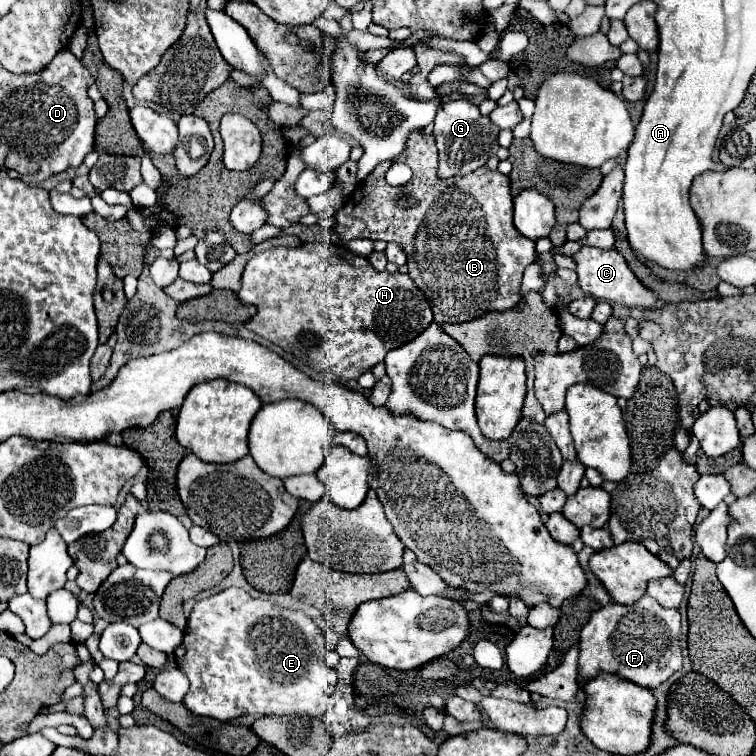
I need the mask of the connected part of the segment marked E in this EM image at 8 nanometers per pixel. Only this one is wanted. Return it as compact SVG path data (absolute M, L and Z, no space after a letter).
M228 587L216 595L196 601L188 617L182 645L174 651L178 669L190 679L186 707L204 717L228 721L242 715L310 715L326 713L328 697L336 689L336 669L324 663L326 643L322 631L302 611L254 599L244 589Z

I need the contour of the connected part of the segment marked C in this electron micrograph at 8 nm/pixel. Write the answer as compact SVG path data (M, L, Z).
M582 247L576 255L576 273L578 273L578 285L584 293L596 297L596 299L608 299L626 307L654 307L658 303L658 295L644 287L640 279L632 273L626 259L616 249L598 249L598 247Z

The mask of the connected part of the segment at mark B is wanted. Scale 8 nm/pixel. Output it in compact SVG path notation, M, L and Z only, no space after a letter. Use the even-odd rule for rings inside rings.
M416 129L416 131L412 131L412 133L408 135L406 149L404 149L394 161L378 163L376 169L354 189L354 193L352 193L350 197L346 197L344 207L342 207L342 209L338 211L338 215L336 215L336 227L334 227L336 233L340 235L340 239L342 239L344 243L348 243L348 241L352 241L352 239L358 239L358 237L372 239L372 241L378 241L378 239L380 239L380 241L394 241L394 243L398 243L398 245L406 251L406 255L408 255L408 271L410 271L410 277L414 279L416 287L426 295L426 299L428 299L428 303L430 303L430 307L432 307L432 311L434 311L434 321L436 321L438 325L442 325L442 323L464 323L464 321L476 319L476 317L480 317L480 315L484 315L484 313L488 313L488 311L506 311L506 309L516 307L516 305L520 303L522 273L524 273L524 269L536 259L536 251L534 251L534 241L530 241L528 237L520 235L518 229L516 229L514 223L512 223L510 179L508 179L506 175L502 175L500 171L490 171L488 167L480 167L478 171L474 171L474 173L470 173L470 175L456 175L456 177L450 177L450 179L440 179L440 177L436 175L436 171L438 171L438 149L436 149L434 137L432 137L432 135L426 137L420 129ZM394 161L402 161L402 163L406 163L406 165L414 171L412 179L410 179L406 185L402 185L402 187L392 187L392 185L388 185L386 179L384 179L386 171L390 169L390 165L392 165Z

